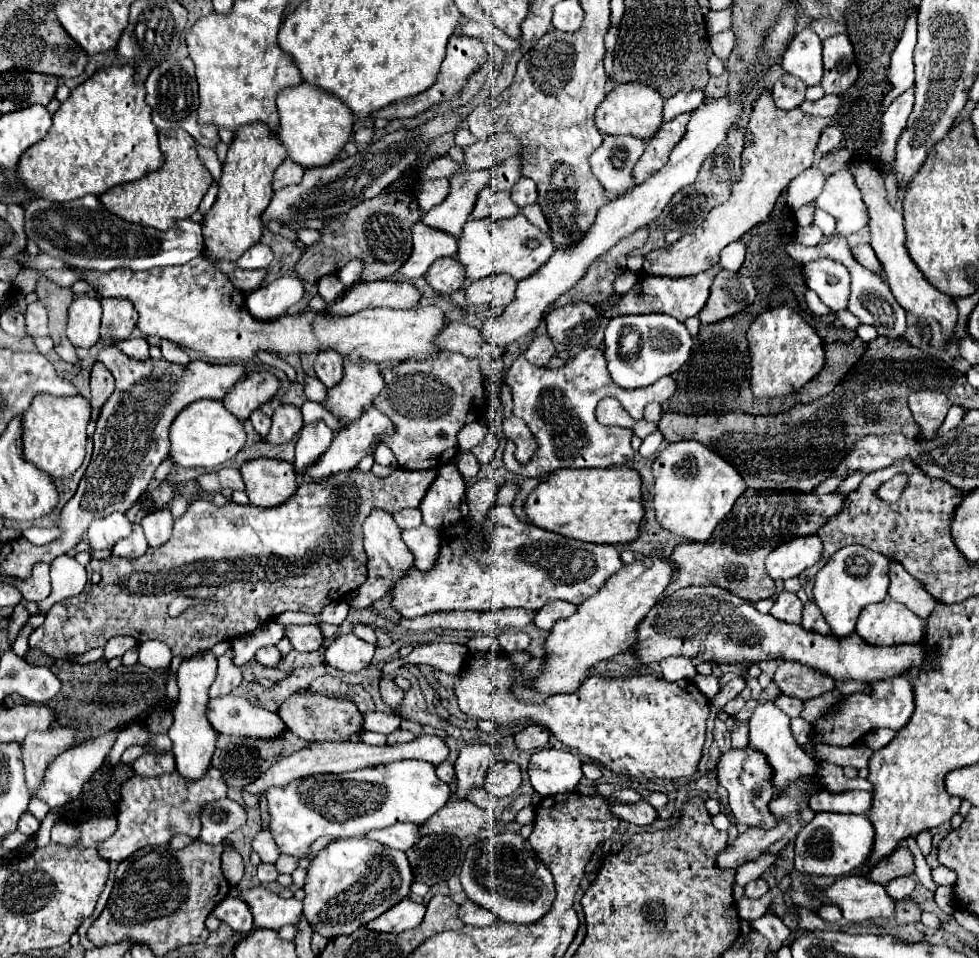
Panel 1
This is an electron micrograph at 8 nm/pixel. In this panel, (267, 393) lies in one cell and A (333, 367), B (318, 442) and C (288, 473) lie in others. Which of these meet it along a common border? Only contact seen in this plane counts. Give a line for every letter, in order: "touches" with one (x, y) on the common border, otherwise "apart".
A: apart
B: apart
C: apart

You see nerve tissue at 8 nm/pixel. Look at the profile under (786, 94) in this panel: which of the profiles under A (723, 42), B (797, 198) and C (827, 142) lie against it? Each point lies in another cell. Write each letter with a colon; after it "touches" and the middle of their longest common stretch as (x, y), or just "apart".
A: apart
B: apart
C: apart

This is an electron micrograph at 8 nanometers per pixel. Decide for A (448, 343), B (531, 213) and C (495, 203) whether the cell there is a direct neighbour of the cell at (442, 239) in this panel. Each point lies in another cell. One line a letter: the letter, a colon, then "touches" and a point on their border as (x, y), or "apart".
A: apart
B: apart
C: apart

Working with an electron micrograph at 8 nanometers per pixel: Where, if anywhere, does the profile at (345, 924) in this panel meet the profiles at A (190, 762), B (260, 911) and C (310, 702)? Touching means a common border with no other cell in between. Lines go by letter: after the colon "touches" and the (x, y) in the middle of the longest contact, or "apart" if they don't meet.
A: apart
B: touches (302, 909)
C: apart

